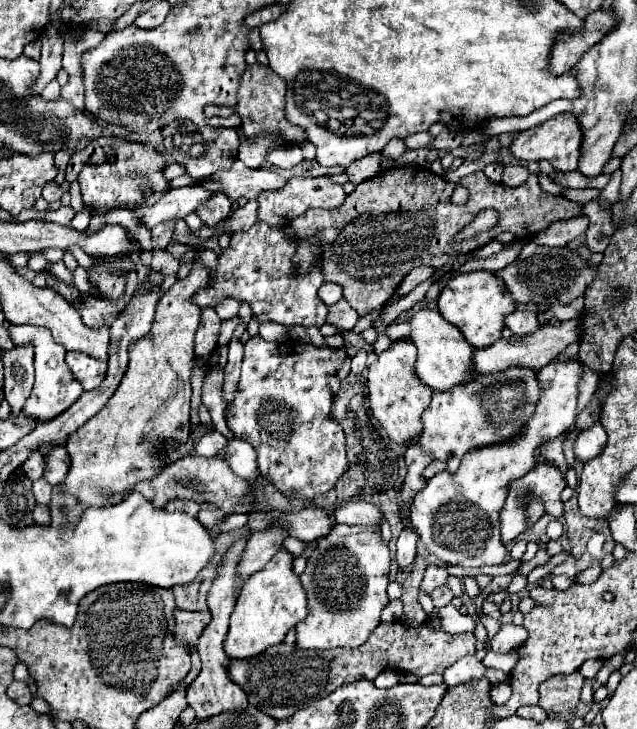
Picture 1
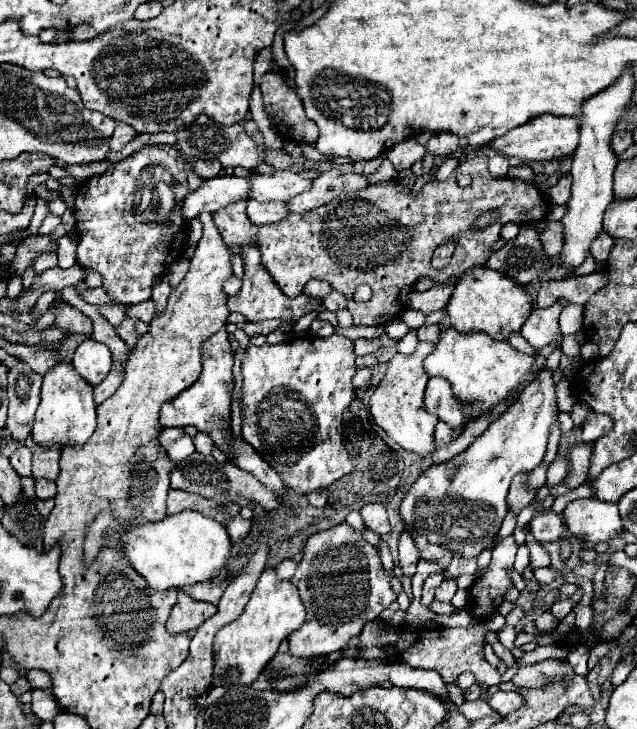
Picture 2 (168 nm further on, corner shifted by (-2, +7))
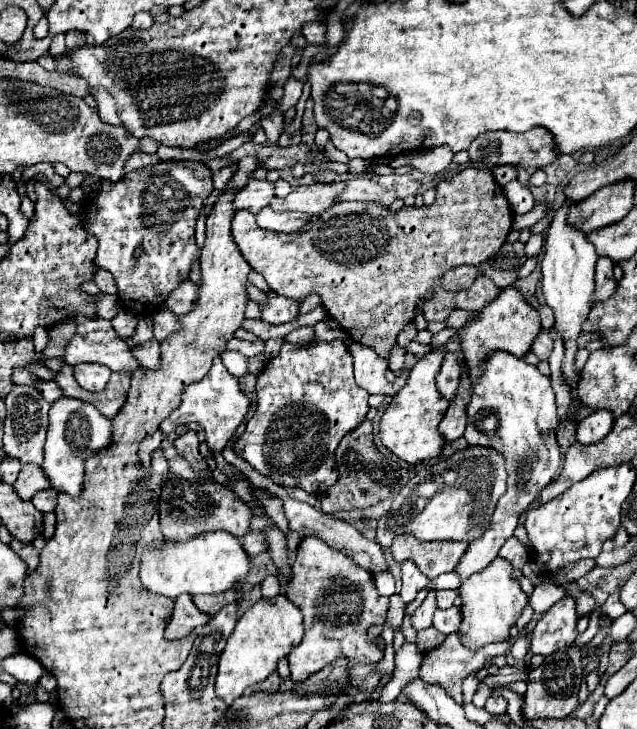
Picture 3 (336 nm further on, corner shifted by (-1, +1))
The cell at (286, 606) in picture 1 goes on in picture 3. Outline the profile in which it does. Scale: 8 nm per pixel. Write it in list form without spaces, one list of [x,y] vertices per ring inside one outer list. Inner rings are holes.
[[[284,596],[276,598],[260,598],[254,606],[250,606],[238,620],[234,632],[230,634],[224,652],[220,654],[218,674],[216,674],[216,694],[232,704],[238,696],[244,694],[246,688],[264,682],[274,670],[280,658],[286,658],[290,650],[302,640],[302,612]]]

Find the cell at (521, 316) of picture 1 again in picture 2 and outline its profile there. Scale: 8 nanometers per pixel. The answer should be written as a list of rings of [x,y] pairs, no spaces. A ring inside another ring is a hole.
[[[555,302],[553,306],[539,310],[535,308],[531,312],[531,316],[525,320],[523,328],[521,328],[521,336],[535,348],[541,350],[547,344],[553,344],[561,330],[559,330],[559,314],[561,314],[563,306],[559,302]]]

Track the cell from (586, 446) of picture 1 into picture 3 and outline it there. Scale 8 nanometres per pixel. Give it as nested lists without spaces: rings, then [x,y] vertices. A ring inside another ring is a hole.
[[[596,410],[590,416],[586,416],[578,424],[578,442],[580,444],[594,444],[602,440],[614,426],[614,416],[608,410]]]

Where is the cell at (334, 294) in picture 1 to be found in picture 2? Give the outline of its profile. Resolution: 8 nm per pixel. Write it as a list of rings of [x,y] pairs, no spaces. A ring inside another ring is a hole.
[[[309,280],[303,288],[303,294],[305,296],[311,296],[311,298],[325,298],[329,292],[333,292],[333,288],[329,288],[329,284],[325,284],[323,280]]]

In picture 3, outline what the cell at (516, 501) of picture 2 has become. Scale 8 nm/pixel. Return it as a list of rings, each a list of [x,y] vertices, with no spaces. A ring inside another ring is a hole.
[[[496,350],[484,360],[478,380],[470,382],[470,390],[472,396],[466,406],[468,422],[464,438],[472,446],[490,446],[504,454],[508,490],[498,500],[490,528],[482,534],[482,538],[472,542],[466,554],[460,558],[456,572],[462,580],[466,580],[474,572],[484,570],[484,566],[488,566],[498,556],[502,544],[510,536],[514,536],[520,514],[530,508],[530,504],[538,498],[542,486],[550,484],[560,466],[560,446],[556,442],[556,426],[560,424],[560,420],[556,416],[554,392],[548,376],[542,376],[536,366],[526,364],[522,358],[516,358],[514,354],[508,354],[504,350]],[[490,416],[498,420],[492,432],[484,430],[482,426],[482,422]]]

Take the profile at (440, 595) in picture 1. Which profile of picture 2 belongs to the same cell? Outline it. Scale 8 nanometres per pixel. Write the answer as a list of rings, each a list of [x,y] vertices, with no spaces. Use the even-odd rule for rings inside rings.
[[[443,580],[443,584],[437,588],[435,592],[435,600],[441,600],[441,602],[451,602],[451,598],[455,596],[457,592],[457,584],[455,580]]]

